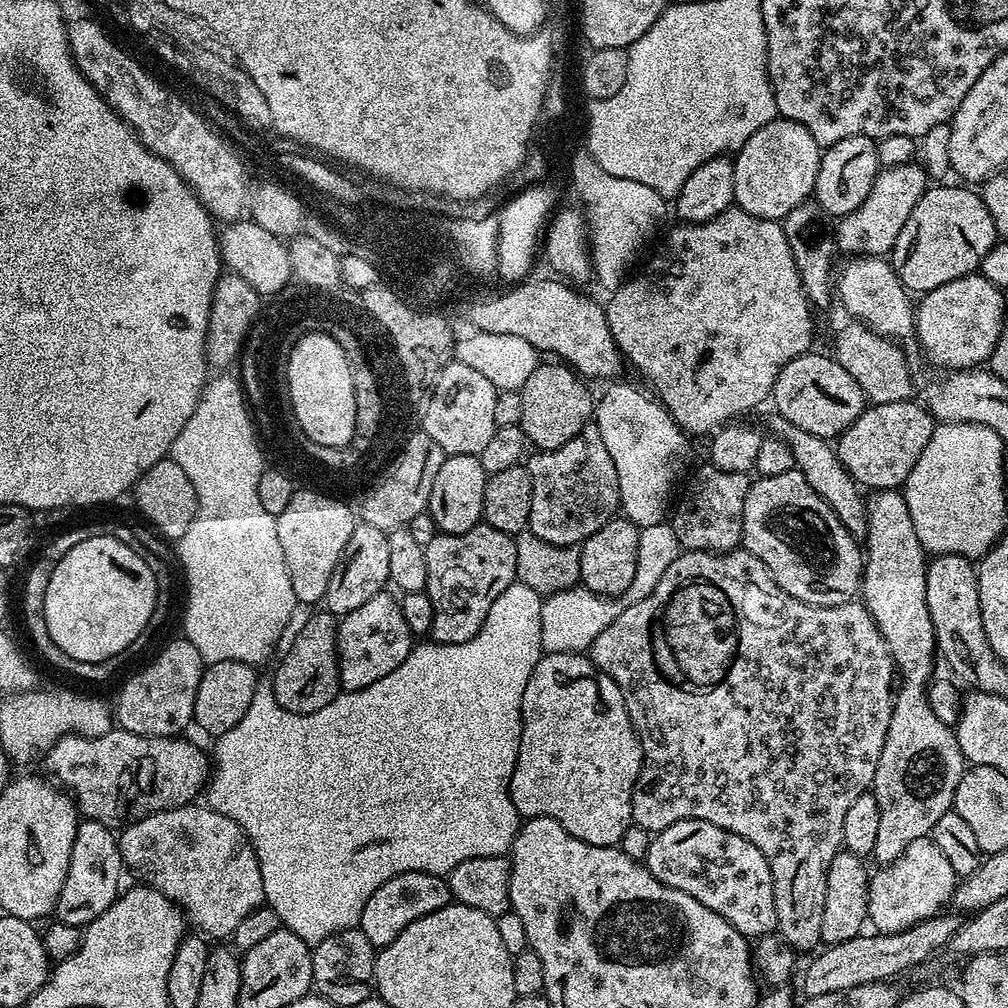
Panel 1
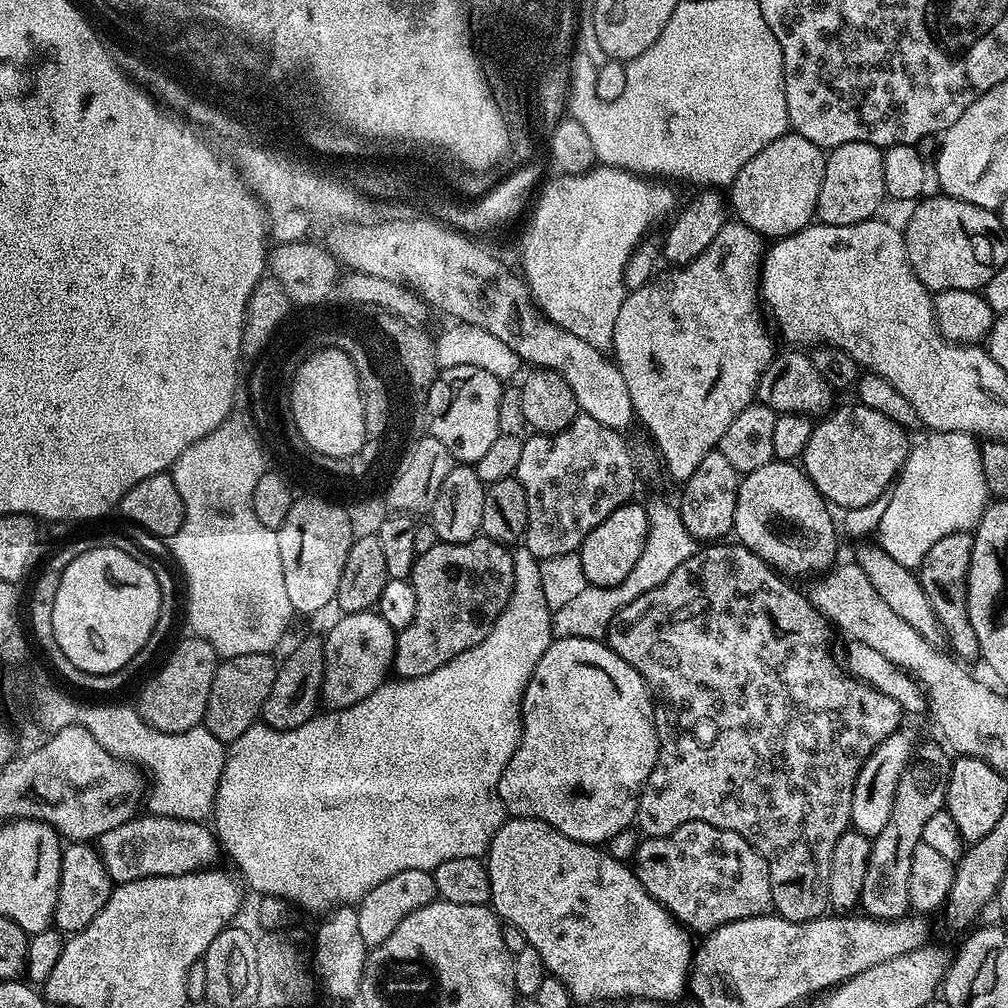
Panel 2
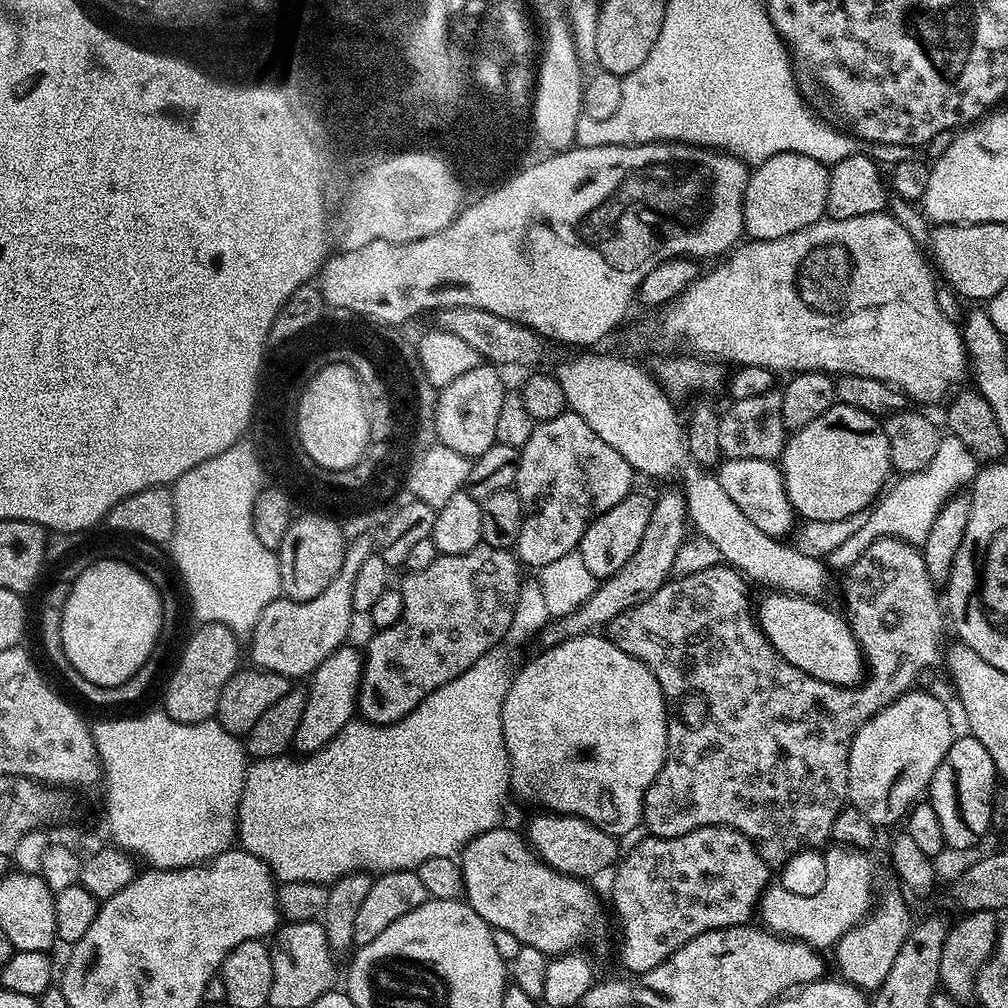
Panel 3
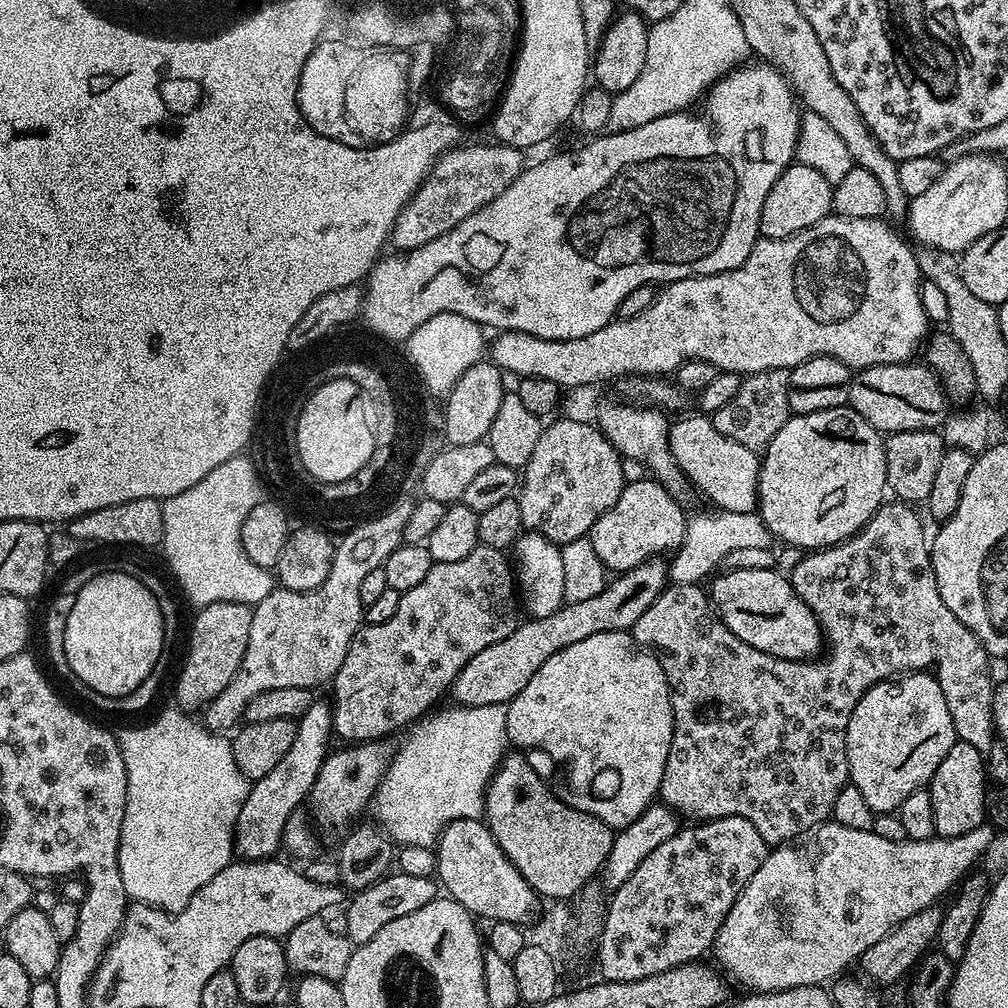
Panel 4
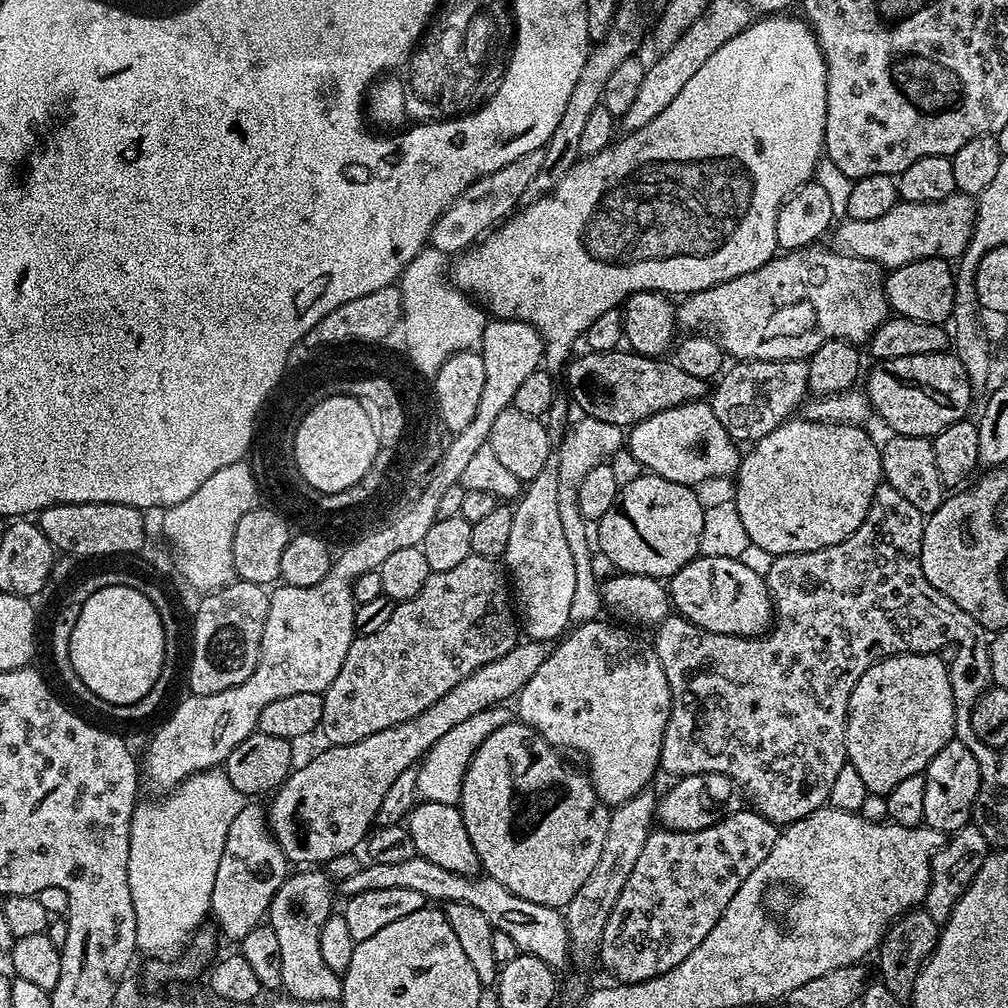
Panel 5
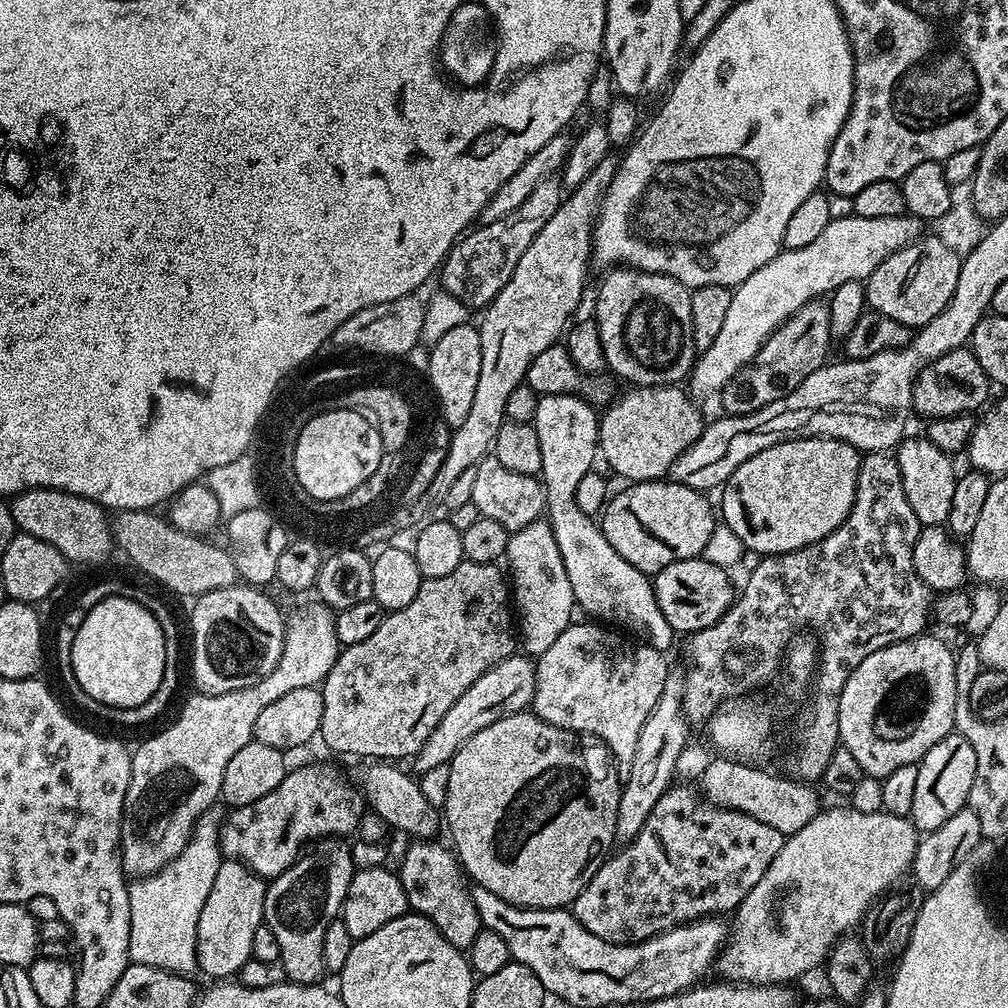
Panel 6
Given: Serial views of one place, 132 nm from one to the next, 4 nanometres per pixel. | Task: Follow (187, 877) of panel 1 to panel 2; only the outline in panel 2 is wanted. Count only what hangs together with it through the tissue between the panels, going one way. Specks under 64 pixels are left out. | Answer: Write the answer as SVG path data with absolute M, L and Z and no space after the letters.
M140 814L127 820L122 826L114 826L114 830L106 830L98 841L100 861L112 879L113 885L125 884L138 878L151 876L177 876L187 872L199 872L201 868L210 868L221 859L222 849L217 841L215 831L207 823L199 820L179 820L169 816L153 816Z

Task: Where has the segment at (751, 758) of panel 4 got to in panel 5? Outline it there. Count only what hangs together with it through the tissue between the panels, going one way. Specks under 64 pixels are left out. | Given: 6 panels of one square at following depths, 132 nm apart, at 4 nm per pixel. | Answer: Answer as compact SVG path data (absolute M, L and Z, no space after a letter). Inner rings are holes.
M881 483L879 490L874 494L874 502L858 530L850 534L842 542L834 546L826 546L828 552L818 550L820 556L816 556L816 576L812 576L812 608L800 608L800 648L792 644L792 628L784 624L784 628L771 629L767 634L761 634L755 638L746 636L714 634L713 631L702 630L697 624L691 624L685 616L679 614L669 614L664 621L655 625L656 641L654 647L658 662L662 662L662 670L666 674L666 682L670 686L672 695L672 709L668 725L664 731L664 741L660 751L660 768L668 771L672 778L682 776L693 776L699 772L717 772L726 778L730 778L737 789L742 793L743 799L748 800L753 809L765 816L771 824L777 826L787 826L796 820L806 818L814 814L819 808L828 804L830 786L834 782L842 766L848 763L848 747L846 746L846 726L848 725L848 703L850 694L854 694L854 686L858 686L858 678L870 670L872 664L877 664L879 660L884 660L887 656L892 656L892 612L936 612L936 624L940 624L940 636L948 636L948 641L954 646L954 652L964 656L968 660L968 668L956 668L956 686L954 688L980 688L980 676L992 676L992 663L990 662L990 640L986 635L985 629L979 627L966 610L962 610L950 598L946 598L922 574L920 565L920 551L922 550L922 534L924 533L925 513L919 512L898 490L894 490L889 484ZM904 584L912 588L912 600L904 596Z

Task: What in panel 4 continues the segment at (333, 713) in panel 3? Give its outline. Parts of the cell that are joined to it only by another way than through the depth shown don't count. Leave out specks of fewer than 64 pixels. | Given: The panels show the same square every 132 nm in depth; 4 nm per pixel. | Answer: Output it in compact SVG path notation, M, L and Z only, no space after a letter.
M313 699L306 714L296 721L294 743L278 761L278 766L274 766L270 774L251 781L236 823L234 852L239 859L266 860L281 851L286 822L297 813L299 808L296 807L307 801L308 793L318 778L318 770L322 770L324 757L330 751L328 739L333 739L333 736L331 703L327 699Z

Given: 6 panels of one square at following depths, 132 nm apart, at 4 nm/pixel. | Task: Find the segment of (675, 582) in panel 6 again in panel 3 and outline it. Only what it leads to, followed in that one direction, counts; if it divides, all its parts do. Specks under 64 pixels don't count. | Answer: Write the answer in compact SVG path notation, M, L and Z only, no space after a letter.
M769 591L760 600L755 617L765 638L774 650L794 667L811 678L832 683L842 688L854 688L866 679L863 650L856 641L851 627L839 611L820 604L819 599L806 596L789 596L787 592Z

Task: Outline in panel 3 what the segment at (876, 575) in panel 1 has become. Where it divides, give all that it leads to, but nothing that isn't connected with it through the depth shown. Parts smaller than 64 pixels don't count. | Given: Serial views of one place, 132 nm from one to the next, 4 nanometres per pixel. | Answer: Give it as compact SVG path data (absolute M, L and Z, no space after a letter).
M884 892L881 896L879 893L872 911L862 923L849 930L834 946L839 979L853 984L865 994L875 993L882 982L886 982L886 974L890 974L890 966L894 966L894 958L898 958L898 950L902 950L902 942L906 942L912 933L912 912L904 901L905 893L900 892Z

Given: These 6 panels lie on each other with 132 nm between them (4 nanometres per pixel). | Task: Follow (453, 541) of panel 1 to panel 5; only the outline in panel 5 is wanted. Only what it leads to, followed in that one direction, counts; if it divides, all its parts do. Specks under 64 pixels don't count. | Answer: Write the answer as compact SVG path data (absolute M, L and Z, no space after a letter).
M468 556L450 570L430 573L426 586L422 586L414 598L401 600L393 607L382 630L357 636L352 641L346 662L342 662L342 670L338 670L338 678L334 678L322 694L324 705L319 731L324 732L329 745L334 745L362 742L362 738L370 738L370 734L378 734L378 730L390 730L390 726L398 726L434 706L434 702L454 690L462 678L470 678L470 674L486 666L486 662L502 658L502 654L517 643L518 620L510 599L510 584L501 565L490 558Z

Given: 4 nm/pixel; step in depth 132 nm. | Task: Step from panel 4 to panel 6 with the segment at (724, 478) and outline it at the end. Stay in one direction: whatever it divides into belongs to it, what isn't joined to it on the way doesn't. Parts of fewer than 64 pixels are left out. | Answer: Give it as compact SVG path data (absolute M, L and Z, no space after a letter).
M674 384L636 386L603 409L598 452L624 482L667 477L673 462L704 432L706 417L700 413L699 403L682 389Z

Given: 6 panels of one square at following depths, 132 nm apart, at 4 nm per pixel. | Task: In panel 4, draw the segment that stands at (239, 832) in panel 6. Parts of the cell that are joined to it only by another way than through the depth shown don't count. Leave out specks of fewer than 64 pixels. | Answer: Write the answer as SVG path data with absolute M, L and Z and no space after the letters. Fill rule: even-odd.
M653 558L609 579L602 591L592 598L572 604L564 602L552 614L525 619L525 624L524 621L517 623L515 630L502 638L502 642L486 646L486 650L474 654L474 658L462 666L452 683L450 696L460 706L507 706L518 690L534 678L534 670L538 670L550 654L558 654L558 650L566 650L566 646L574 646L574 642L582 642L582 638L591 638L593 634L628 632L669 583L668 564L663 559ZM356 742L351 746L340 747L344 748L338 749L337 752L336 749L329 751L324 757L322 770L318 770L318 778L308 793L306 808L312 811L310 820L317 829L347 829L357 819L355 816L367 804L369 807L373 803L376 787L394 755L393 745L388 745L388 742Z

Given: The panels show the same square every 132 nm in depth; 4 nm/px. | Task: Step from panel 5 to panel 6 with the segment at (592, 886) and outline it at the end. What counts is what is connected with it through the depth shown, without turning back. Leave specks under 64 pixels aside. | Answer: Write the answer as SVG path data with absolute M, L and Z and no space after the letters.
M672 670L669 671L664 689L654 706L654 710L650 710L650 718L646 718L646 722L638 734L634 758L627 765L628 781L626 779L623 781L620 801L618 802L617 841L633 840L638 834L638 830L642 830L642 826L646 826L646 818L650 818L650 810L654 810L658 798L662 798L662 794L666 794L666 790L673 787L672 775L675 774L676 767L680 764L680 755L683 754L684 747L688 744L688 727L690 727L690 721L684 714L684 678L679 671L676 673L676 670Z

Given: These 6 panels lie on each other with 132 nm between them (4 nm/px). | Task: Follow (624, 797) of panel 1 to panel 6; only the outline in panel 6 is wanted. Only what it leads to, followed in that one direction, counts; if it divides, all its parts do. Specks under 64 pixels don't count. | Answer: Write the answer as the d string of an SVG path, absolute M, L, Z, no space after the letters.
M572 622L568 625L554 644L535 661L536 689L530 708L538 718L554 726L566 728L573 734L589 732L590 735L605 740L612 747L614 759L630 762L634 758L638 734L662 694L670 665L664 661L665 653L646 643L623 638L628 639L600 622Z

